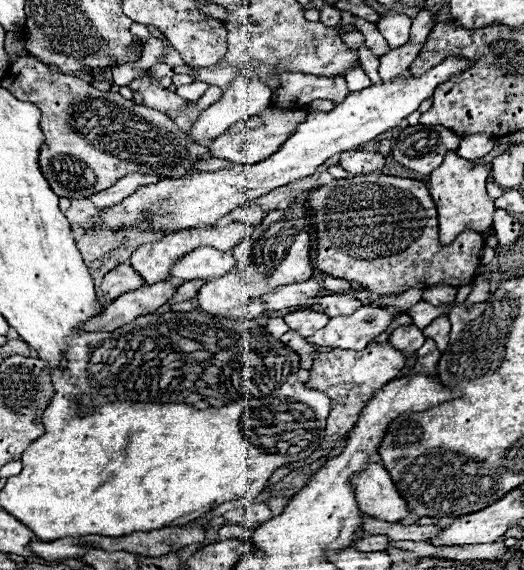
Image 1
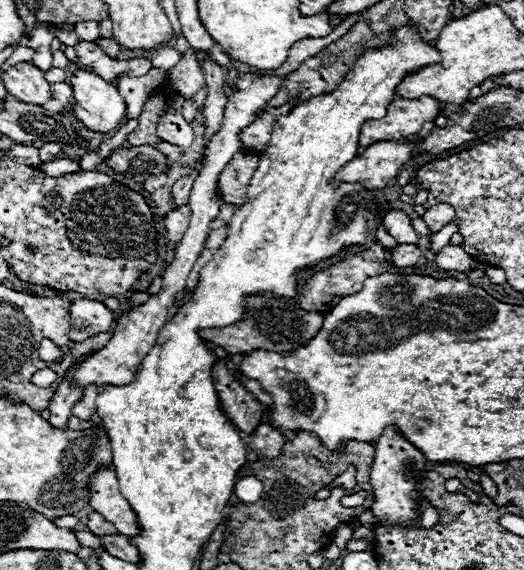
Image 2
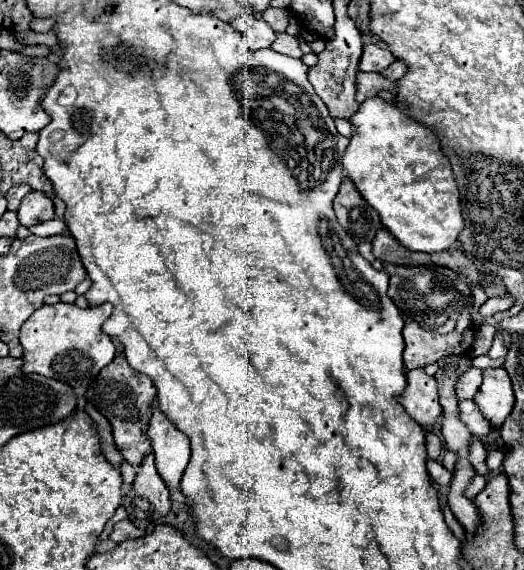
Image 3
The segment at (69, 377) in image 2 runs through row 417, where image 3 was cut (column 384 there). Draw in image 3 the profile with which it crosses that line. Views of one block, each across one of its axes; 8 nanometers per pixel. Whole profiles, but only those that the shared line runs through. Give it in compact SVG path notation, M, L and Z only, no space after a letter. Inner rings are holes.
M366 44L364 54L360 58L360 70L362 72L382 72L394 62L394 54L390 50L382 50L376 44Z

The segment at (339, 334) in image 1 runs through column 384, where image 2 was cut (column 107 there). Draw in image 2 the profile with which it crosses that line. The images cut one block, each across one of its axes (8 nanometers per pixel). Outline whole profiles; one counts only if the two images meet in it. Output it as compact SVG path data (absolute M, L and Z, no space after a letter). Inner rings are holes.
M80 298L74 300L68 308L70 314L70 338L72 342L84 342L90 336L96 336L110 328L110 322L114 320L114 312L108 310L98 300Z

